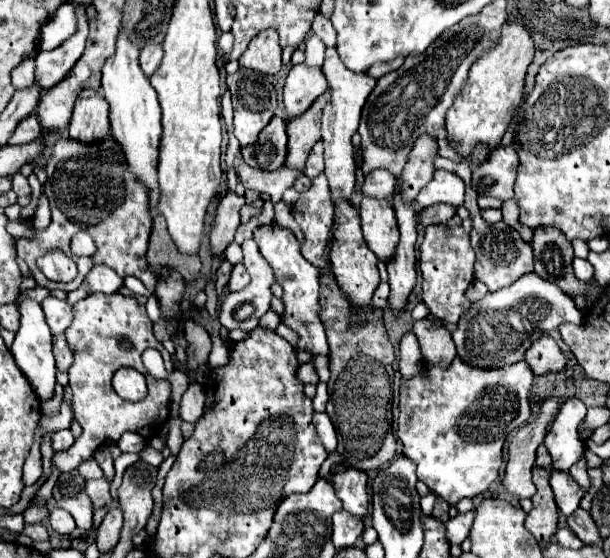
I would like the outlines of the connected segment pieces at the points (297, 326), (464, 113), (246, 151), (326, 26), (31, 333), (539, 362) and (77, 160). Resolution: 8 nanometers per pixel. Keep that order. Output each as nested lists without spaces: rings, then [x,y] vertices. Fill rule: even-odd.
[[[266,224],[260,226],[254,232],[254,240],[258,242],[258,248],[262,256],[268,260],[268,264],[274,268],[276,282],[284,288],[282,302],[286,306],[286,312],[282,314],[282,322],[290,328],[294,328],[300,334],[300,344],[296,346],[298,350],[310,350],[314,354],[324,354],[328,356],[328,340],[326,332],[322,328],[322,322],[318,318],[318,296],[320,296],[320,280],[318,274],[320,270],[312,266],[300,252],[300,244],[292,230],[276,226],[276,224]]]
[[[506,22],[502,26],[502,36],[490,52],[484,52],[470,68],[468,80],[454,98],[454,104],[450,106],[446,114],[446,128],[448,128],[448,140],[456,146],[456,150],[464,156],[464,160],[470,158],[470,152],[478,142],[488,144],[490,148],[496,148],[508,128],[508,124],[514,118],[516,108],[522,102],[524,84],[526,84],[526,72],[534,58],[534,42],[526,28],[516,22]]]
[[[274,116],[274,120],[260,132],[258,142],[242,148],[242,158],[252,168],[278,170],[286,160],[286,142],[286,122]]]
[[[318,12],[318,16],[314,18],[314,24],[312,24],[312,30],[314,30],[314,34],[316,34],[318,38],[324,40],[326,46],[334,46],[334,44],[336,44],[334,26],[332,26],[332,22],[330,22],[324,14]]]
[[[18,296],[18,300],[14,302],[18,312],[20,312],[20,330],[16,332],[14,344],[10,348],[18,368],[22,370],[22,374],[28,378],[32,390],[36,392],[36,396],[46,402],[54,398],[54,386],[56,386],[56,364],[54,364],[54,354],[52,354],[52,338],[50,338],[50,330],[48,324],[44,320],[44,312],[40,308],[38,302],[30,300],[30,298],[22,298]]]
[[[552,336],[538,338],[526,352],[526,362],[530,364],[534,374],[558,374],[566,368],[566,356]]]
[[[56,136],[52,158],[46,166],[48,180],[44,184],[44,192],[50,200],[52,210],[52,224],[44,230],[34,230],[32,238],[18,238],[16,250],[18,256],[28,264],[32,278],[38,286],[48,290],[76,290],[84,276],[90,272],[92,266],[104,264],[116,270],[122,278],[134,276],[144,282],[144,286],[154,292],[156,276],[148,268],[146,250],[148,250],[148,236],[152,230],[152,214],[148,210],[148,194],[142,184],[134,180],[130,174],[124,154],[120,146],[110,138],[98,144],[80,144],[66,136]],[[84,230],[94,238],[96,252],[92,256],[74,256],[70,250],[72,236]],[[58,248],[66,256],[70,256],[78,266],[78,276],[68,284],[50,282],[36,266],[36,258],[44,252]]]

